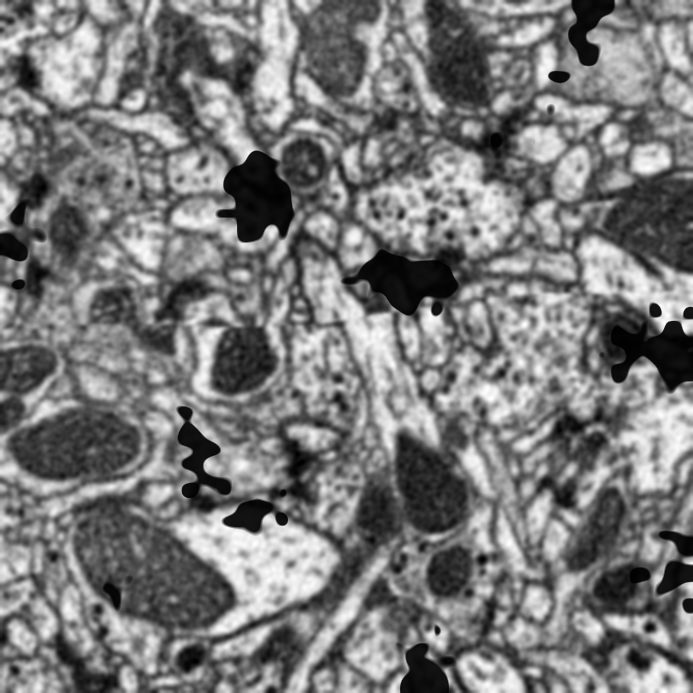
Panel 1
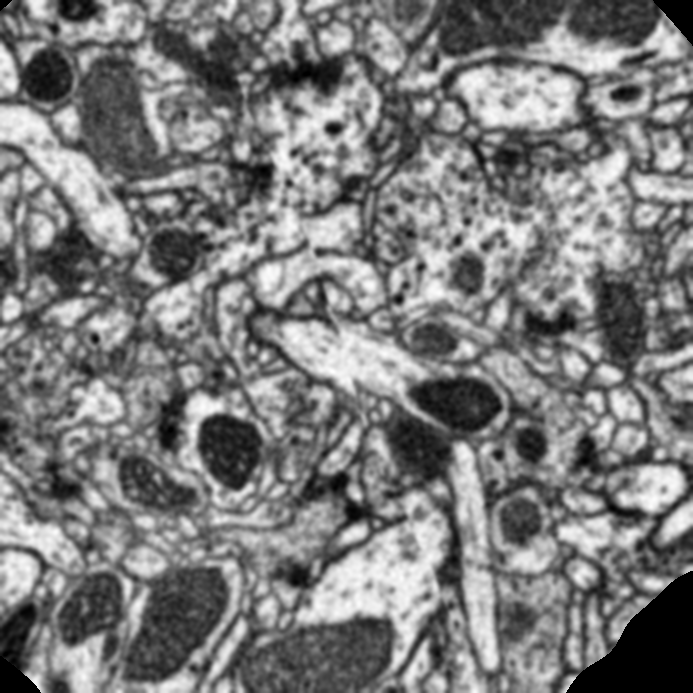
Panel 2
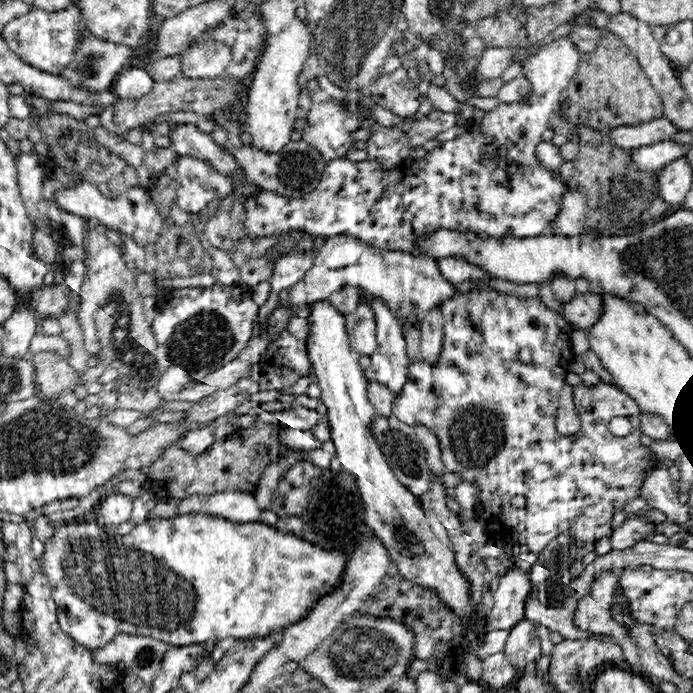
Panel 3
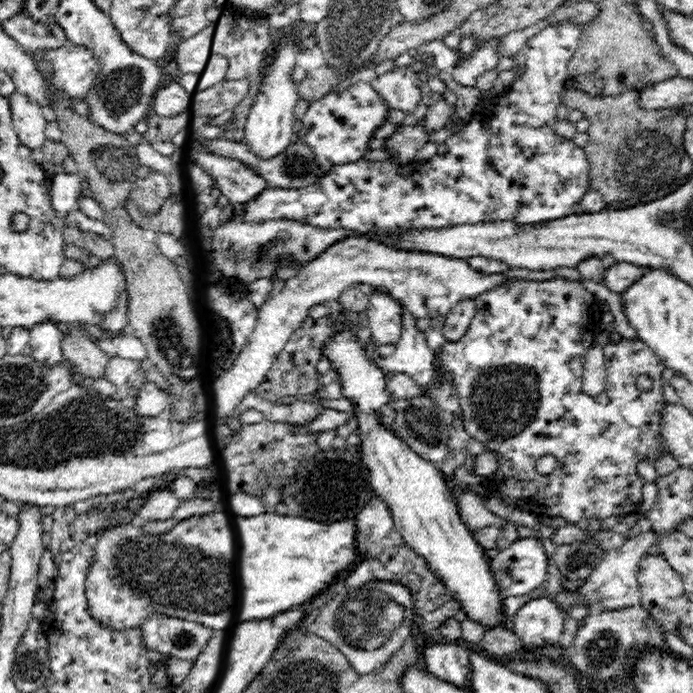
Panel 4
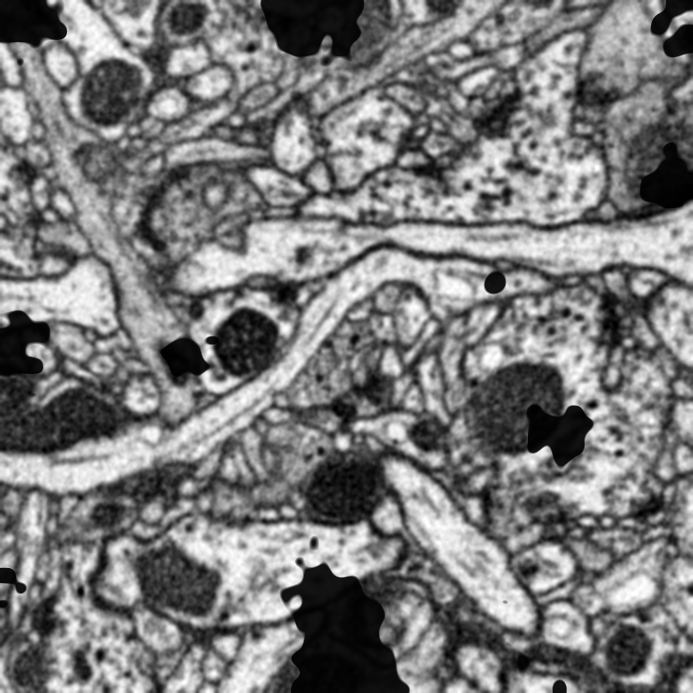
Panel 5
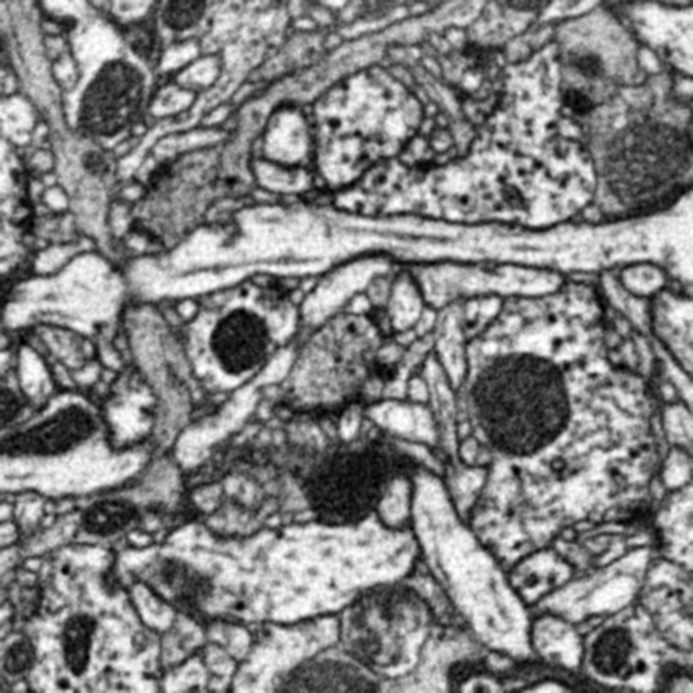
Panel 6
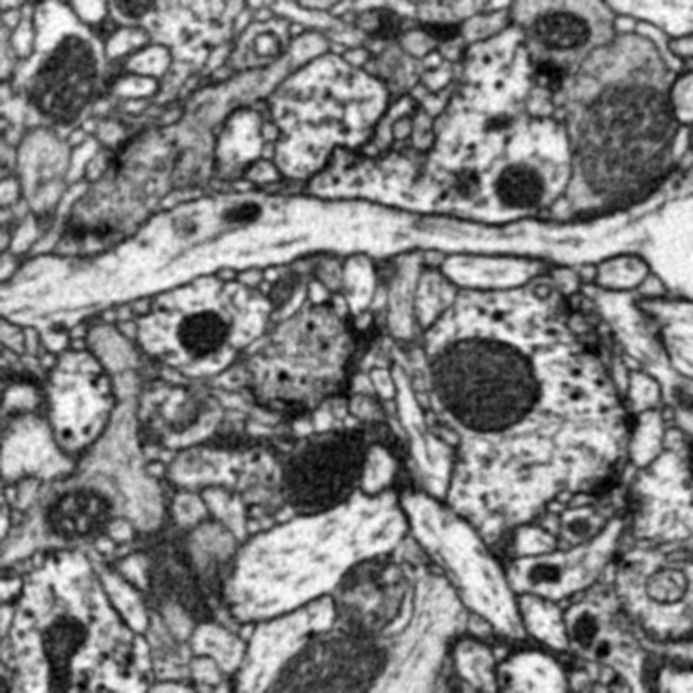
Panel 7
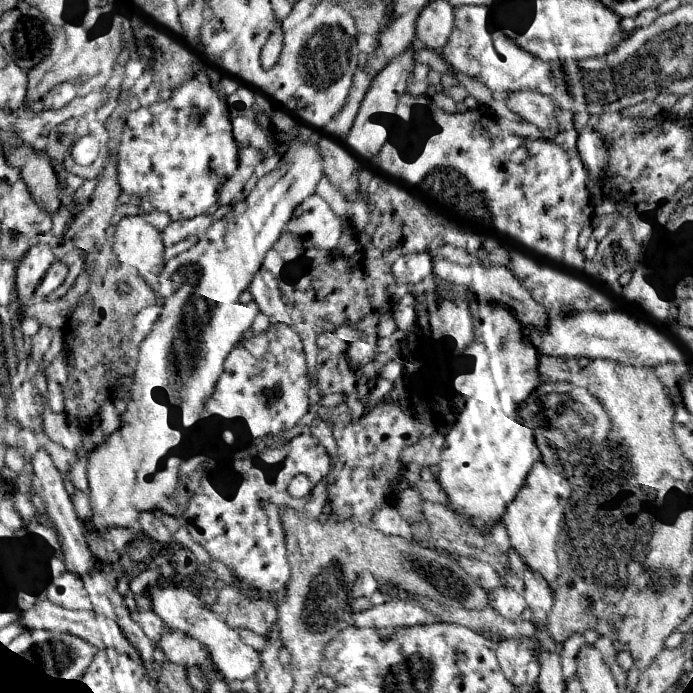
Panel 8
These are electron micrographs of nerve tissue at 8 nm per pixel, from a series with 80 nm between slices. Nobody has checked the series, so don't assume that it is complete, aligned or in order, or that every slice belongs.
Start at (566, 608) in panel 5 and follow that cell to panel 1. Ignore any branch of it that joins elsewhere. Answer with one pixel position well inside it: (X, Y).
(537, 601)

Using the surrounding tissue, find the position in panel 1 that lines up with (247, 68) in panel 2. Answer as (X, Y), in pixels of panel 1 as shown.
(465, 102)

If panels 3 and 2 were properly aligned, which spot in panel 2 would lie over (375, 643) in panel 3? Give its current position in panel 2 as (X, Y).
(519, 504)

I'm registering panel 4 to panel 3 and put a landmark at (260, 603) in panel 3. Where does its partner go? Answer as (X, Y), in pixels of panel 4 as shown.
(269, 580)

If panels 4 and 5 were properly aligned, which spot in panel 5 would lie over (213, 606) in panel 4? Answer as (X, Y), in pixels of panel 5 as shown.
(191, 609)

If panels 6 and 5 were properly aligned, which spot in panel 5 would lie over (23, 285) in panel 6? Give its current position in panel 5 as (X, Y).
(29, 285)

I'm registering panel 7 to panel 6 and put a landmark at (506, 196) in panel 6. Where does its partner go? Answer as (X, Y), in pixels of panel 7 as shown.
(459, 183)

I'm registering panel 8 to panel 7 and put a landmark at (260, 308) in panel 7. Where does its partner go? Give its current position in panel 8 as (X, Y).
(285, 341)

